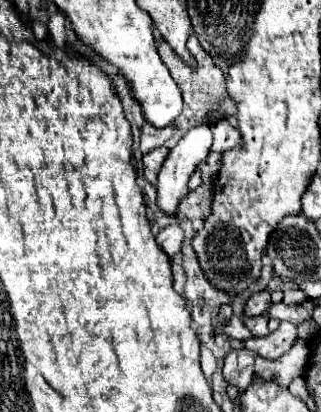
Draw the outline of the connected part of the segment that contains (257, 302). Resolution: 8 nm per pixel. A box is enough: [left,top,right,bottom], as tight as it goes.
[244,291,270,317]

